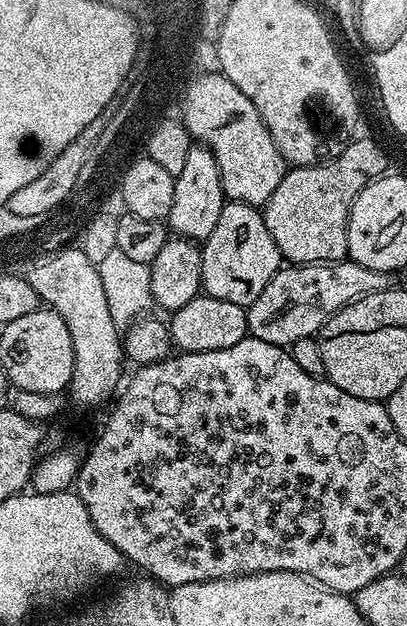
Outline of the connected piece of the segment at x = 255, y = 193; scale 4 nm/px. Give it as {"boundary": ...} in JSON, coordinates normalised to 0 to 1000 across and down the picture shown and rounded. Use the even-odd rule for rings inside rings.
{"boundary":[[[538,115],[494,117],[469,128],[462,145],[447,150],[447,193],[474,222],[509,233],[526,256],[536,256],[553,318],[646,331],[663,313],[673,313],[673,300],[693,294],[703,260],[634,173],[624,173],[590,142]]]}

